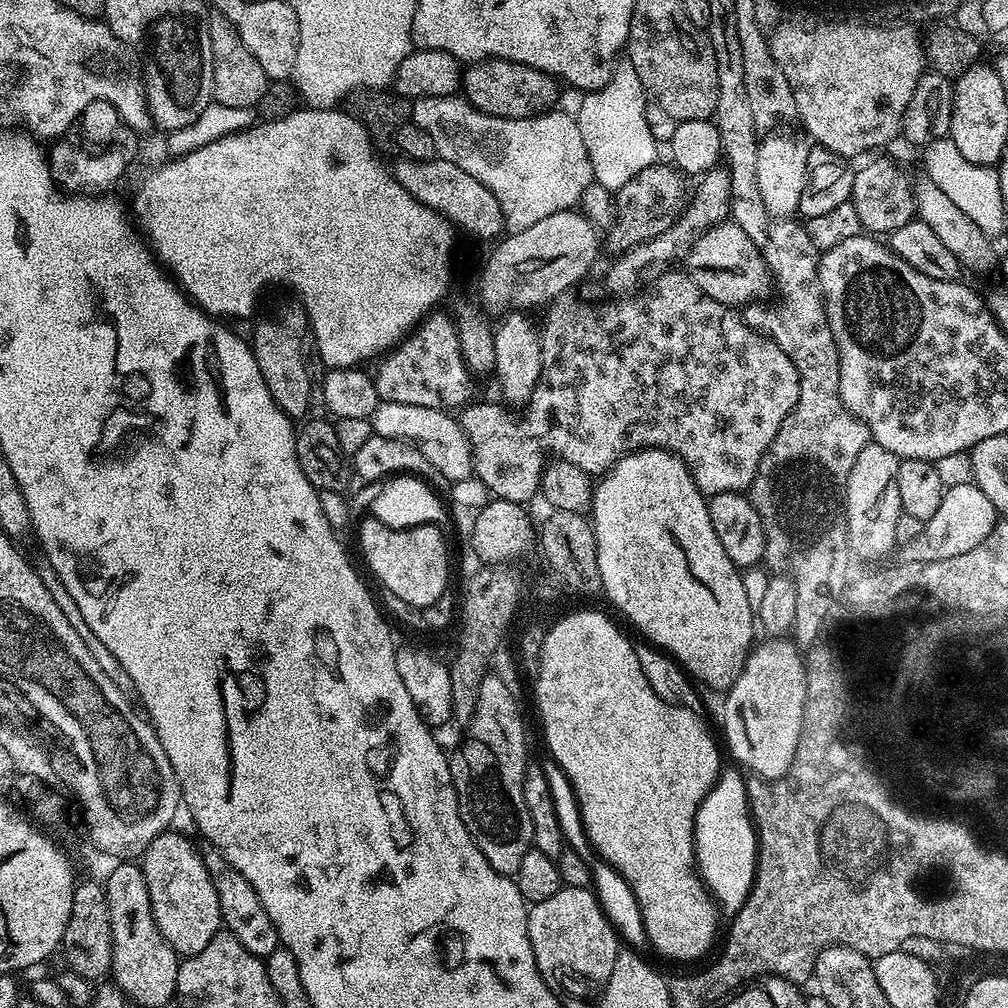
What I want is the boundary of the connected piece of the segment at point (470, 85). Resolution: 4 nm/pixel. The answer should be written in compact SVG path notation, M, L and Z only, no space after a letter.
M509 60L476 62L463 73L462 96L468 103L491 116L509 116L512 120L527 120L533 116L553 111L560 100L559 79L537 68L515 64Z

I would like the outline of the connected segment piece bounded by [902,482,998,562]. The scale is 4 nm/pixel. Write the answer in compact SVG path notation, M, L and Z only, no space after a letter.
M976 483L954 486L945 491L942 506L938 506L934 518L926 521L922 534L914 538L914 542L903 545L903 559L934 562L942 558L954 558L958 554L966 554L966 550L974 550L974 546L982 543L997 523L998 513L994 502L990 502L990 498L982 494Z

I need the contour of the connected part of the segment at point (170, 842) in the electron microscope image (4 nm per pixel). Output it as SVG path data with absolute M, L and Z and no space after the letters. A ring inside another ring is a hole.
M165 830L153 838L142 854L146 890L150 890L150 906L154 922L166 942L181 957L198 954L206 942L221 931L220 907L213 873L208 873L202 857L184 836Z

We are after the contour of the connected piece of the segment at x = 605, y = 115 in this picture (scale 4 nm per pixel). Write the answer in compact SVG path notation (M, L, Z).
M617 63L610 82L606 82L606 86L597 92L587 93L583 99L578 123L582 142L586 142L586 150L590 154L595 183L610 190L618 190L626 186L626 182L630 182L636 174L657 163L656 136L644 113L646 93L642 78L638 78L632 64Z

